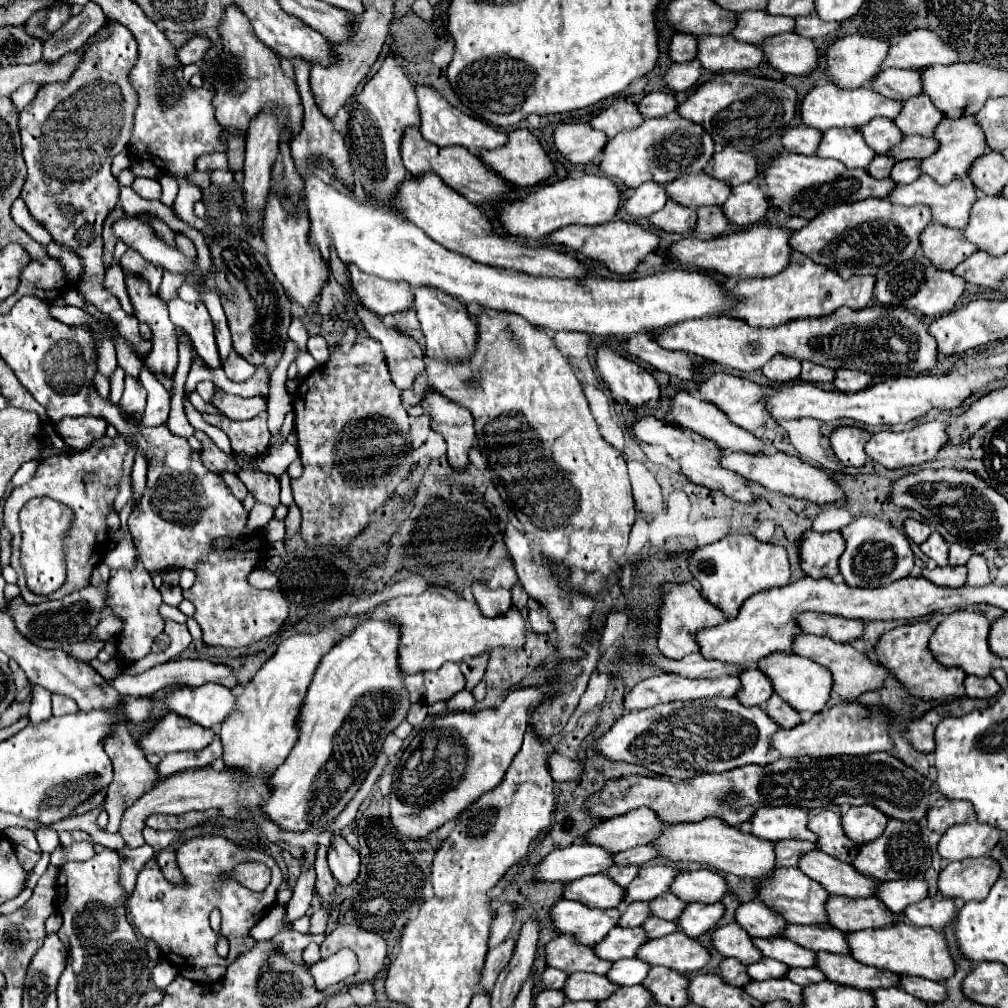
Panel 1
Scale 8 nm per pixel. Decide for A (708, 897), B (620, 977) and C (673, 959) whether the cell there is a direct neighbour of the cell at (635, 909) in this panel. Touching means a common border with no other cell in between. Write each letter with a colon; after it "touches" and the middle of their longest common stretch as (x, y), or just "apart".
A: apart
B: apart
C: apart

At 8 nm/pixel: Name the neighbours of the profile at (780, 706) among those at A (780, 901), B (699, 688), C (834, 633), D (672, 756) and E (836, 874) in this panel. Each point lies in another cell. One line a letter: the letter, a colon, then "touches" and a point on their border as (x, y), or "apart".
A: apart
B: apart
C: apart
D: touches (771, 718)
E: apart

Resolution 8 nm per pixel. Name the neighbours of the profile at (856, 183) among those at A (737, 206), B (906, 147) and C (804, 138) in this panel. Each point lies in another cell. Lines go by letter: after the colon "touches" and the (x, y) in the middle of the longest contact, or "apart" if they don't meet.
A: touches (768, 196)
B: apart
C: touches (799, 153)

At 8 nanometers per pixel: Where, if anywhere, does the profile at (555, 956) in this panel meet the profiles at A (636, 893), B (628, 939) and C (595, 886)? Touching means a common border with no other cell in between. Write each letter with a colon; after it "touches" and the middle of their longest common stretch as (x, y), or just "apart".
A: apart
B: touches (599, 956)
C: apart

